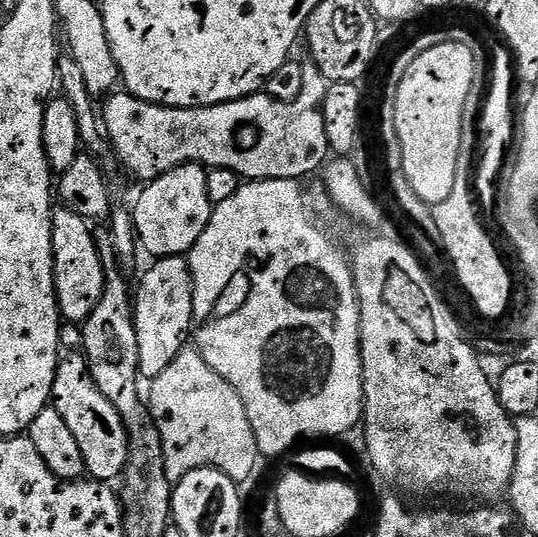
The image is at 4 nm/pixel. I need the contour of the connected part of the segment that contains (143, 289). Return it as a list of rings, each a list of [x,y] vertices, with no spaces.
[[[185,256],[157,258],[151,269],[141,274],[140,283],[134,293],[134,324],[137,333],[139,374],[148,381],[164,371],[175,357],[187,346],[188,333],[194,325],[194,282],[191,279],[189,260]]]

